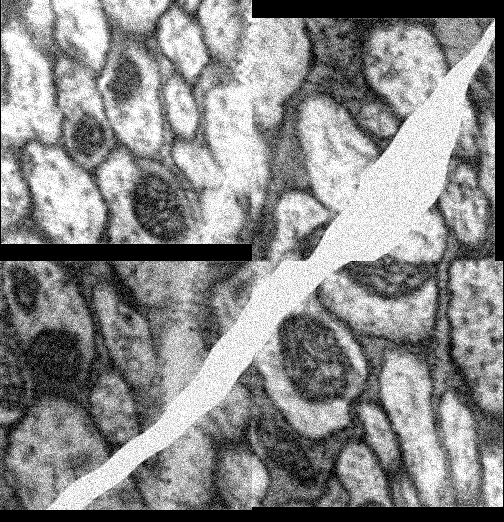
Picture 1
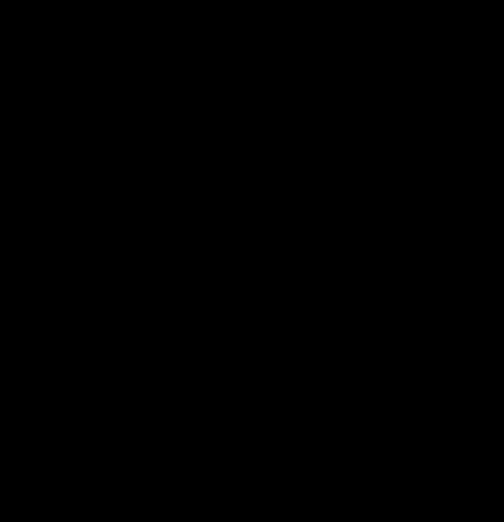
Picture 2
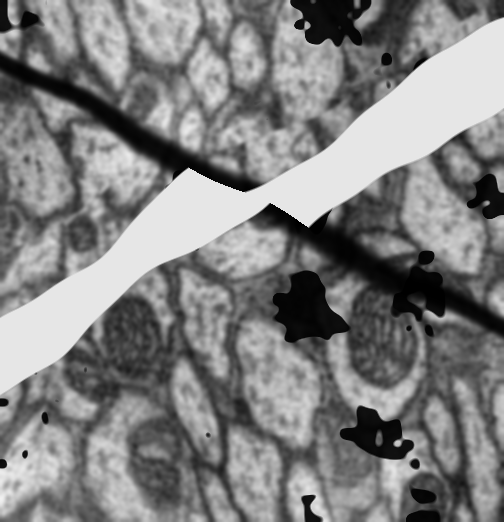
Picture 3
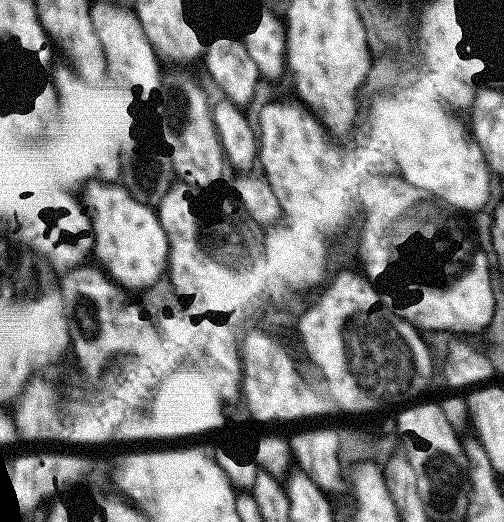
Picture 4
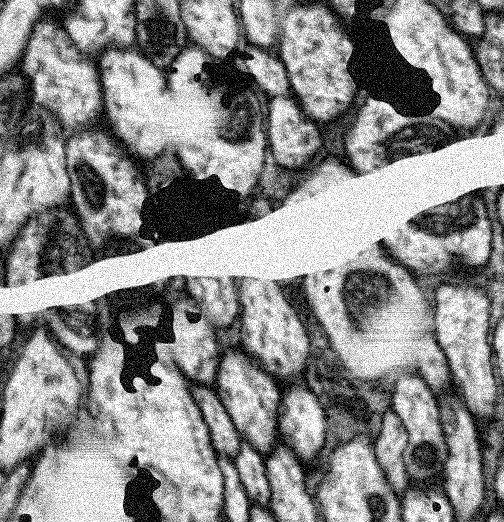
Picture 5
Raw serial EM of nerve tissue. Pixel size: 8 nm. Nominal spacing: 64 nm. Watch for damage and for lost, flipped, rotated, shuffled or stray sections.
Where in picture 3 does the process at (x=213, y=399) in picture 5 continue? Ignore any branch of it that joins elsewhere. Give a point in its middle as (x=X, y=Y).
(x=225, y=515)

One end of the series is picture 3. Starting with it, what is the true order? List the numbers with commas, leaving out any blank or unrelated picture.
3, 4, 1, 5

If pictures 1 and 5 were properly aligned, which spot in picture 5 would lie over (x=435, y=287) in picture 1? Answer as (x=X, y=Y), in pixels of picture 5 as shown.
(x=487, y=226)

